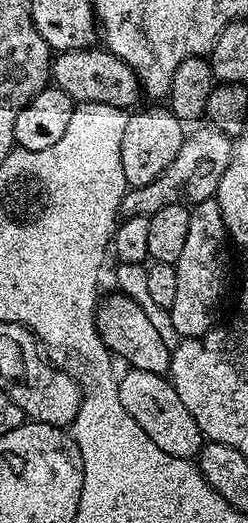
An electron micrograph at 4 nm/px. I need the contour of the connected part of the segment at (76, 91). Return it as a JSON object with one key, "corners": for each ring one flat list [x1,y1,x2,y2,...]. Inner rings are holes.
{"corners":[[89,47,86,49,71,49,65,53,55,54,51,80,55,88,66,91,73,102,89,101,90,103,106,103,119,109,127,110,128,105,135,106,136,100,141,100,142,90,136,72,125,61,118,59,118,55,108,52,103,47]]}

